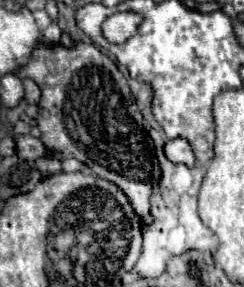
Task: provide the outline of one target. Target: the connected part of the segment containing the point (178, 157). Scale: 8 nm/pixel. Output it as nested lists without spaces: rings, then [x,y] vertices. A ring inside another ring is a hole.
[[[172,139],[164,145],[164,153],[172,163],[184,163],[188,167],[196,165],[196,157],[190,149],[190,143],[186,139]]]

